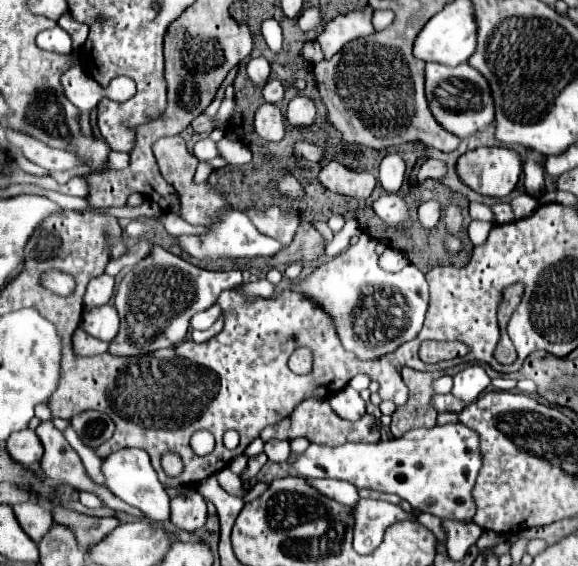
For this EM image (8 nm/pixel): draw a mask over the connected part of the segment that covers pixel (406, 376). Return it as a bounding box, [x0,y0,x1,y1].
[391,369,437,437]

